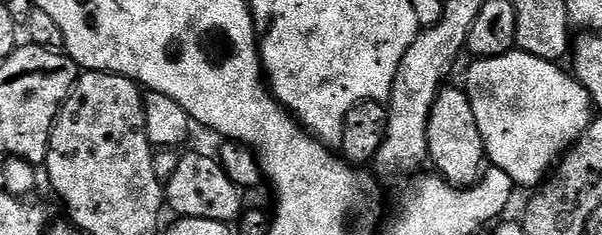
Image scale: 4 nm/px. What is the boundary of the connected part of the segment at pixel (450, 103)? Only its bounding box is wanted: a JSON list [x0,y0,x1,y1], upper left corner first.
[427,85,487,187]

